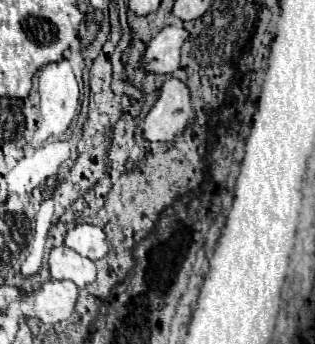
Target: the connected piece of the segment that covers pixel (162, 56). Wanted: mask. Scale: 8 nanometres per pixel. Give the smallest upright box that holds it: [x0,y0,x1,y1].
[144,25,188,73]

